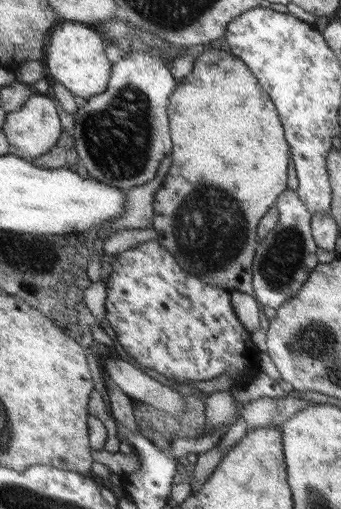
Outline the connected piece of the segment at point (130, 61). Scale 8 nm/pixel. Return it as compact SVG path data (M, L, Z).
M136 49L113 63L108 89L97 96L87 98L87 104L78 108L75 114L76 125L72 135L76 144L75 150L91 177L109 186L123 189L139 186L156 177L155 172L163 156L169 156L171 152L168 105L175 88L171 66L167 66L163 59L159 59L149 49Z

